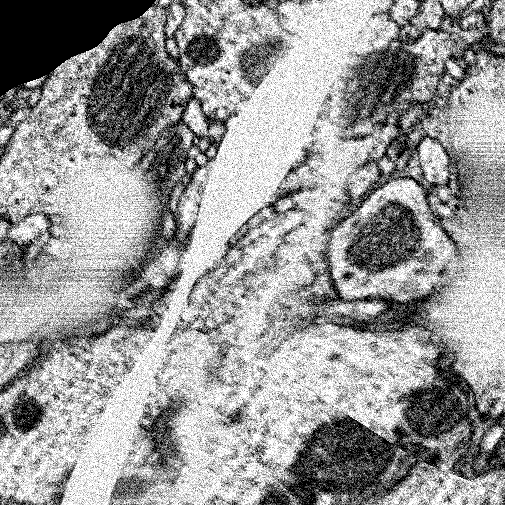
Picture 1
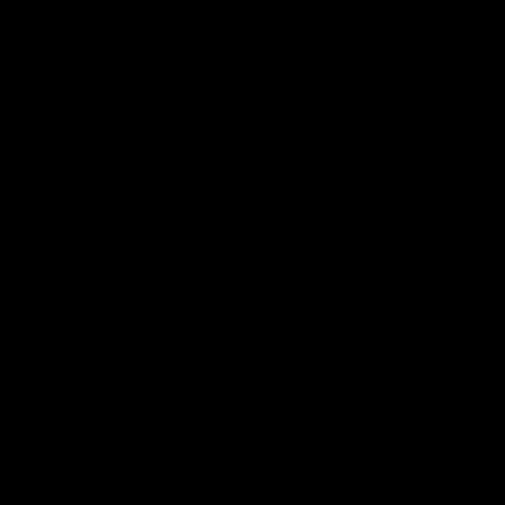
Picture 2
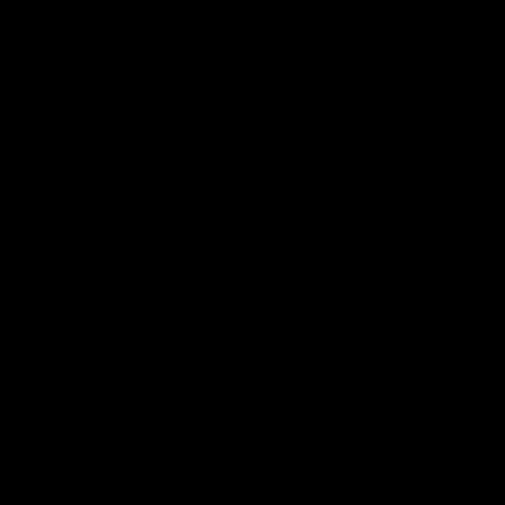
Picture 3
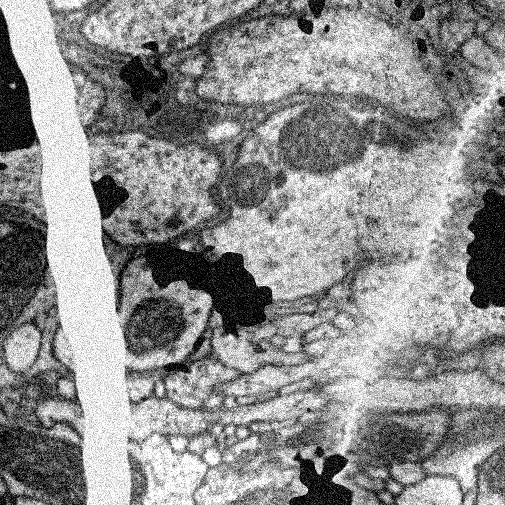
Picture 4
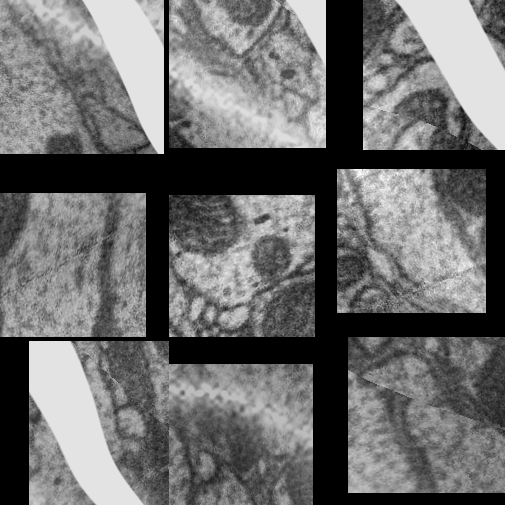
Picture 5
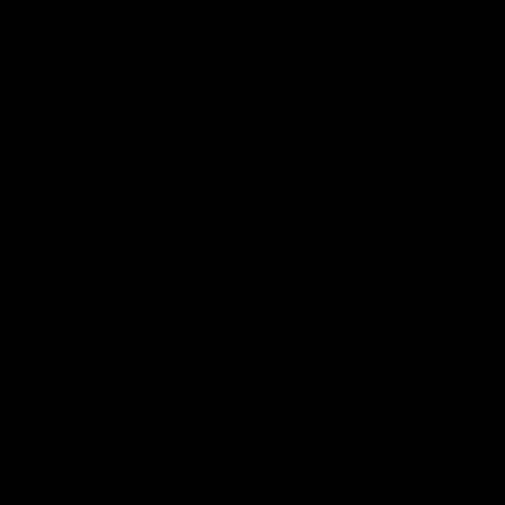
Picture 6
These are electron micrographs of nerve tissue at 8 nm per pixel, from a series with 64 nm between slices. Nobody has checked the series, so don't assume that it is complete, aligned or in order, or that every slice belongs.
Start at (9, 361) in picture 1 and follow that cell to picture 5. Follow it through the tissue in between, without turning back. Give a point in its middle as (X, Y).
(115, 129)

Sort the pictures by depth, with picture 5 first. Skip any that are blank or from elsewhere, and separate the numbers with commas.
5, 1, 4

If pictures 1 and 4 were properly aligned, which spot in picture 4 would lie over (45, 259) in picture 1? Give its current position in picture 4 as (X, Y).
(407, 433)

